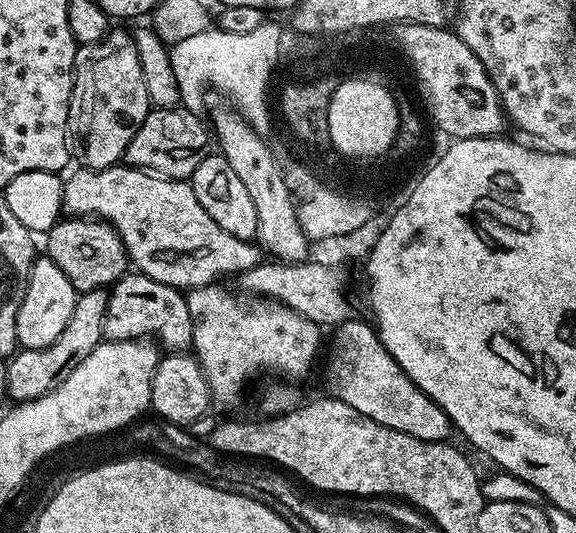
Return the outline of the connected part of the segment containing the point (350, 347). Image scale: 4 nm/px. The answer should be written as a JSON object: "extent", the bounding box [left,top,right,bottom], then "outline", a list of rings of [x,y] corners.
{"extent":[326,321,452,442],"outline":[[[370,321],[341,322],[334,327],[333,334],[335,334],[335,351],[332,352],[331,363],[327,366],[326,393],[330,397],[341,399],[345,404],[349,404],[349,408],[357,408],[361,416],[369,416],[369,420],[377,424],[388,426],[397,432],[405,432],[409,436],[417,436],[426,442],[442,442],[448,437],[447,433],[452,433],[452,424],[445,416],[445,412],[428,394],[421,392],[421,388],[417,388],[417,384],[409,380],[409,376],[405,376],[401,364],[397,364],[397,360],[389,356],[385,344],[381,344],[378,333]]]}

